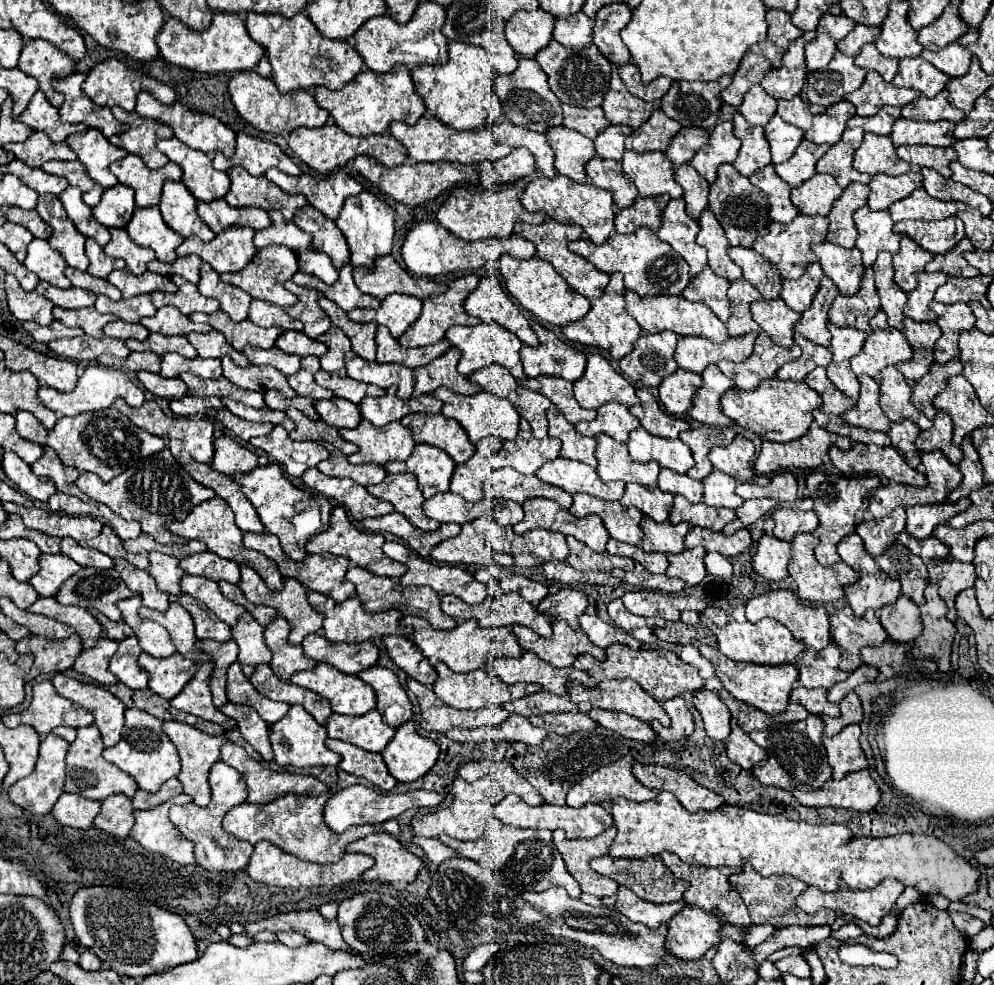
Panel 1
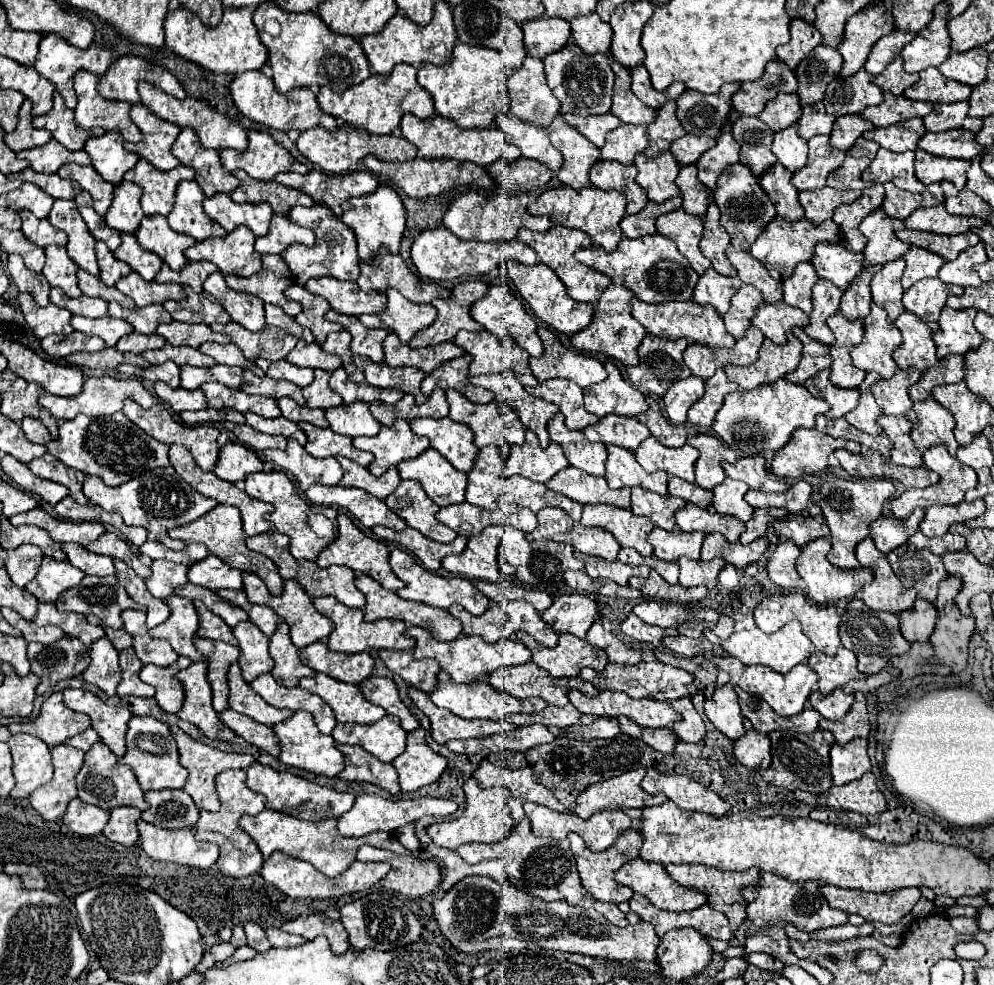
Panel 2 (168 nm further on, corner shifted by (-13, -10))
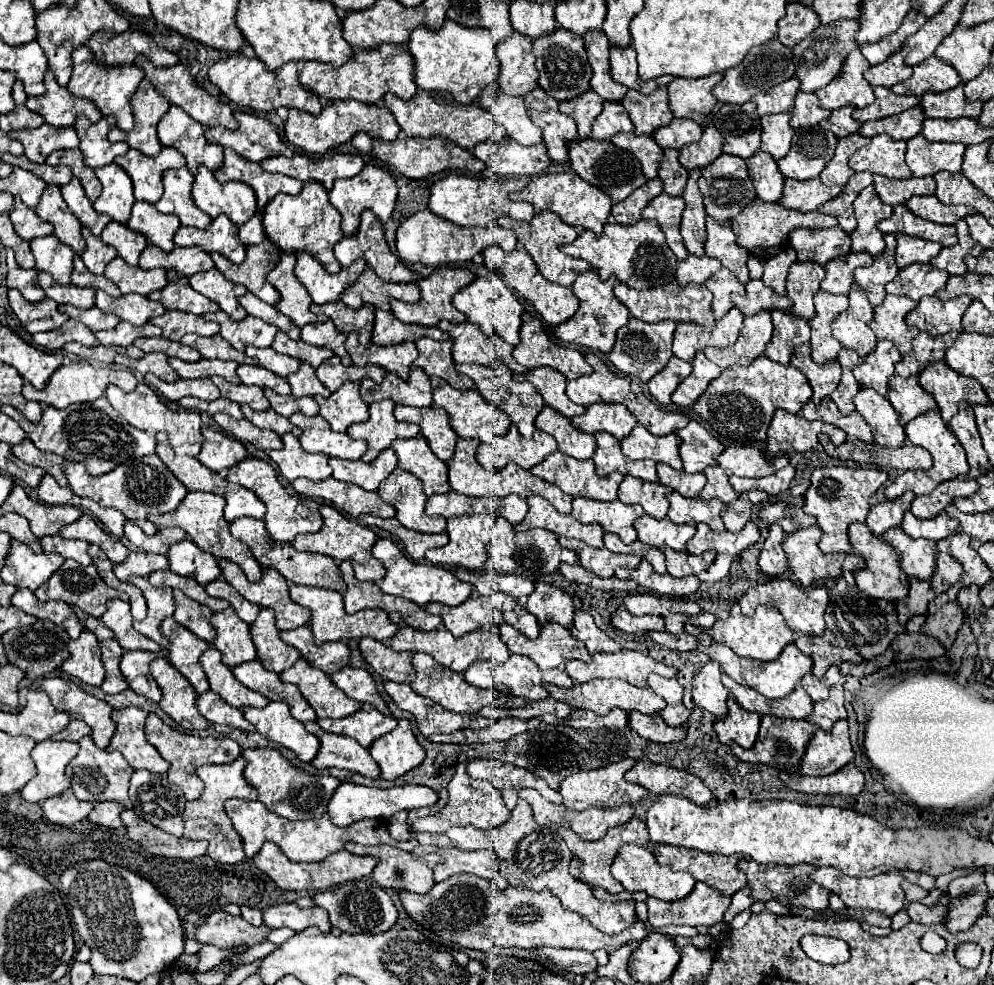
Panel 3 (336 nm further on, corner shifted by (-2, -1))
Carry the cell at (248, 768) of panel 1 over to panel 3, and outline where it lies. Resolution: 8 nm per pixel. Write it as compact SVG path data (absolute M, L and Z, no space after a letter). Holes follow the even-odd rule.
M255 748L255 750L243 750L241 754L247 760L245 766L245 780L259 792L259 800L275 814L289 818L289 820L305 820L305 818L319 818L323 812L327 812L327 804L341 784L333 776L311 776L303 770L297 770L291 766L287 758L279 754L279 750L273 748Z

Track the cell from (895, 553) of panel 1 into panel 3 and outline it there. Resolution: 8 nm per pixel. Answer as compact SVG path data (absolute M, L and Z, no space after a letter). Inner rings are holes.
M891 528L883 534L883 540L891 544L901 554L901 570L909 578L917 580L931 580L935 572L935 558L937 558L937 544L925 538L909 538L901 528Z

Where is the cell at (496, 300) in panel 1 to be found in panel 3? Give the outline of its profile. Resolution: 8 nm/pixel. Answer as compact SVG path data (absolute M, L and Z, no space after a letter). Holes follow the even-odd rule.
M491 272L489 276L481 276L475 278L471 284L467 284L463 290L459 290L453 296L453 304L459 312L463 312L467 316L469 322L475 322L477 326L481 326L481 330L485 334L497 334L501 336L505 342L511 342L513 346L517 346L521 342L519 338L519 330L521 330L521 314L523 314L523 306L519 304L517 296L503 284L503 280Z

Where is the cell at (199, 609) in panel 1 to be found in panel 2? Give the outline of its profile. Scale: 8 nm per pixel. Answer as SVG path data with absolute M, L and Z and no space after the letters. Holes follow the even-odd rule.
M194 601L198 617L200 617L200 627L198 627L198 637L206 637L206 639L220 639L224 643L230 645L238 645L238 641L234 641L232 637L232 629L212 611L206 609L206 605L202 605L202 601Z

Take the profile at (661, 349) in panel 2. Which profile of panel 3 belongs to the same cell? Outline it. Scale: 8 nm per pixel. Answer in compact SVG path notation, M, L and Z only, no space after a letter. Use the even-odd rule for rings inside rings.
M631 318L629 324L619 328L617 342L609 354L609 360L619 370L619 374L629 376L633 380L639 378L641 382L649 382L651 376L661 372L667 366L667 362L673 358L673 352L671 352L673 332L675 332L675 322L671 322L671 320L647 324L647 322L641 322L637 318Z

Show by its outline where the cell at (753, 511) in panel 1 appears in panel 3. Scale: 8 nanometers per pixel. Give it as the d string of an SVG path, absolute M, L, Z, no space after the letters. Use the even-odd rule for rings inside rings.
M753 490L753 492L743 492L737 500L733 500L727 510L723 512L723 524L729 532L739 532L743 530L743 526L751 520L751 512L753 512L753 506L763 502L767 496L759 490Z

